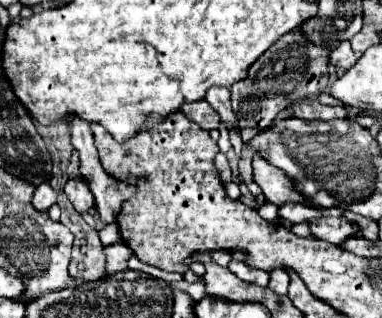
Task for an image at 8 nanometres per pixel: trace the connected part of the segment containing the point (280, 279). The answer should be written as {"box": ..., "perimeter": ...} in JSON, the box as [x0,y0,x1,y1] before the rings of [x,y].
{"box":[268,270,290,294],"perimeter":[[[278,270],[278,272],[272,272],[270,274],[270,284],[268,284],[268,288],[272,290],[272,292],[276,292],[276,294],[286,294],[286,290],[288,290],[288,282],[290,282],[290,276],[288,276],[288,272],[284,272],[284,270]]]}

